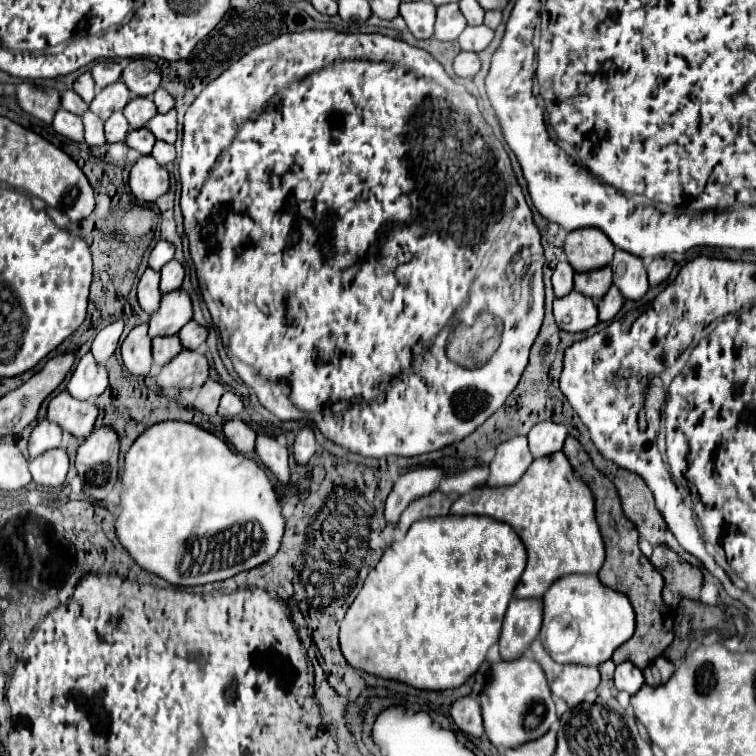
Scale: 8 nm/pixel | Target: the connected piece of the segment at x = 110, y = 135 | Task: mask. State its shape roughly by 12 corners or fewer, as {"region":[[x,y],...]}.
{"region":[[122,112],[106,120],[106,140],[124,142],[130,126]]}

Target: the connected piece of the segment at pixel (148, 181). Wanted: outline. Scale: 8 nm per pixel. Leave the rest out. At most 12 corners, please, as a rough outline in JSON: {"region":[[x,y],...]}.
{"region":[[152,156],[130,170],[138,204],[154,204],[170,188],[168,172]]}

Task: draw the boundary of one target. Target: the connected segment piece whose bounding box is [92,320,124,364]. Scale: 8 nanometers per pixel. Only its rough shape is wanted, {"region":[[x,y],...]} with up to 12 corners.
{"region":[[124,322],[98,332],[92,354],[104,364],[116,352]]}

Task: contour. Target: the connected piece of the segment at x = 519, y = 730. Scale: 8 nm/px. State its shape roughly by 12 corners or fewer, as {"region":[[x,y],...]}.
{"region":[[530,656],[492,664],[480,694],[498,750],[544,736],[558,720]]}

